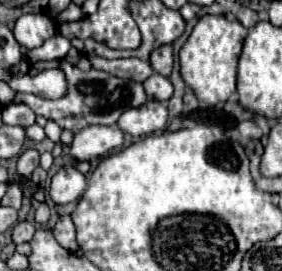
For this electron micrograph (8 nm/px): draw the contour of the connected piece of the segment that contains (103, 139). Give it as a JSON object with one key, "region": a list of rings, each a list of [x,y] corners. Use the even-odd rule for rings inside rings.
{"region":[[[91,126],[91,128],[83,128],[75,134],[73,144],[69,154],[83,162],[83,160],[91,160],[91,158],[99,158],[107,152],[111,152],[113,148],[119,148],[123,144],[123,132],[115,126]]]}

